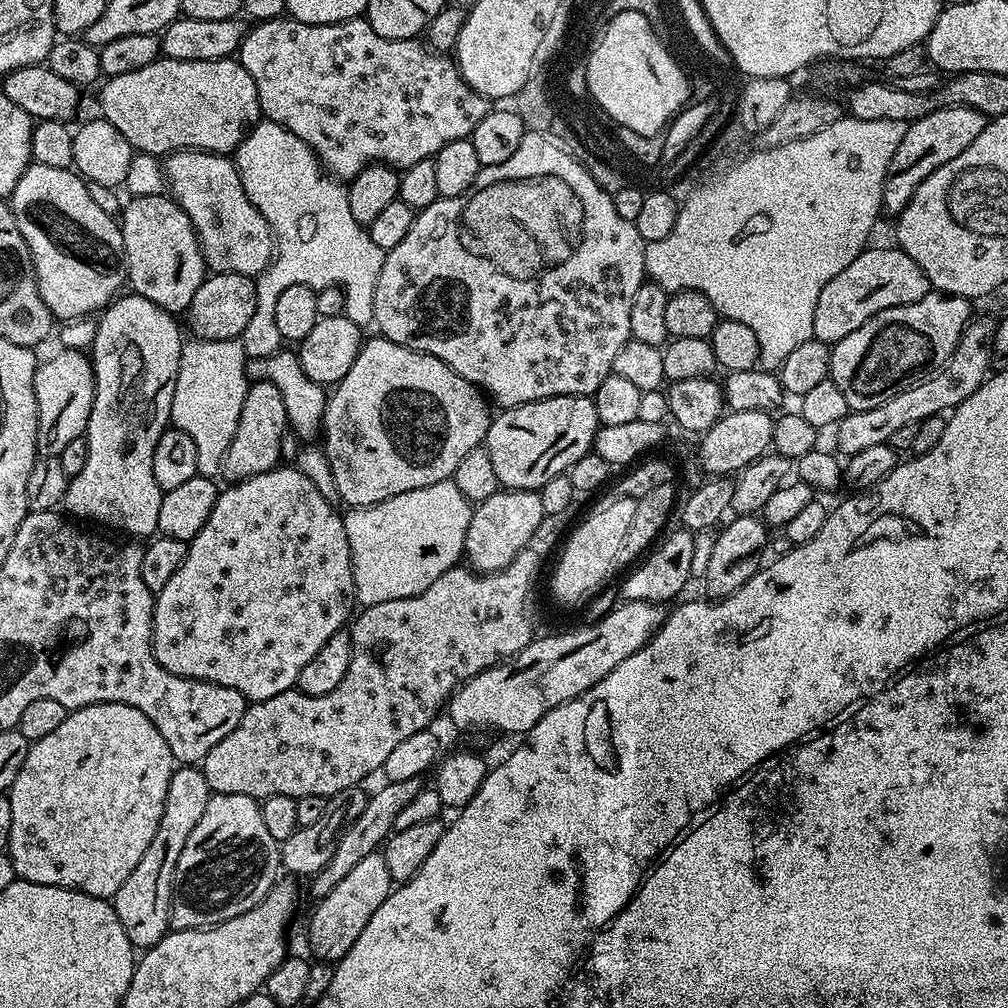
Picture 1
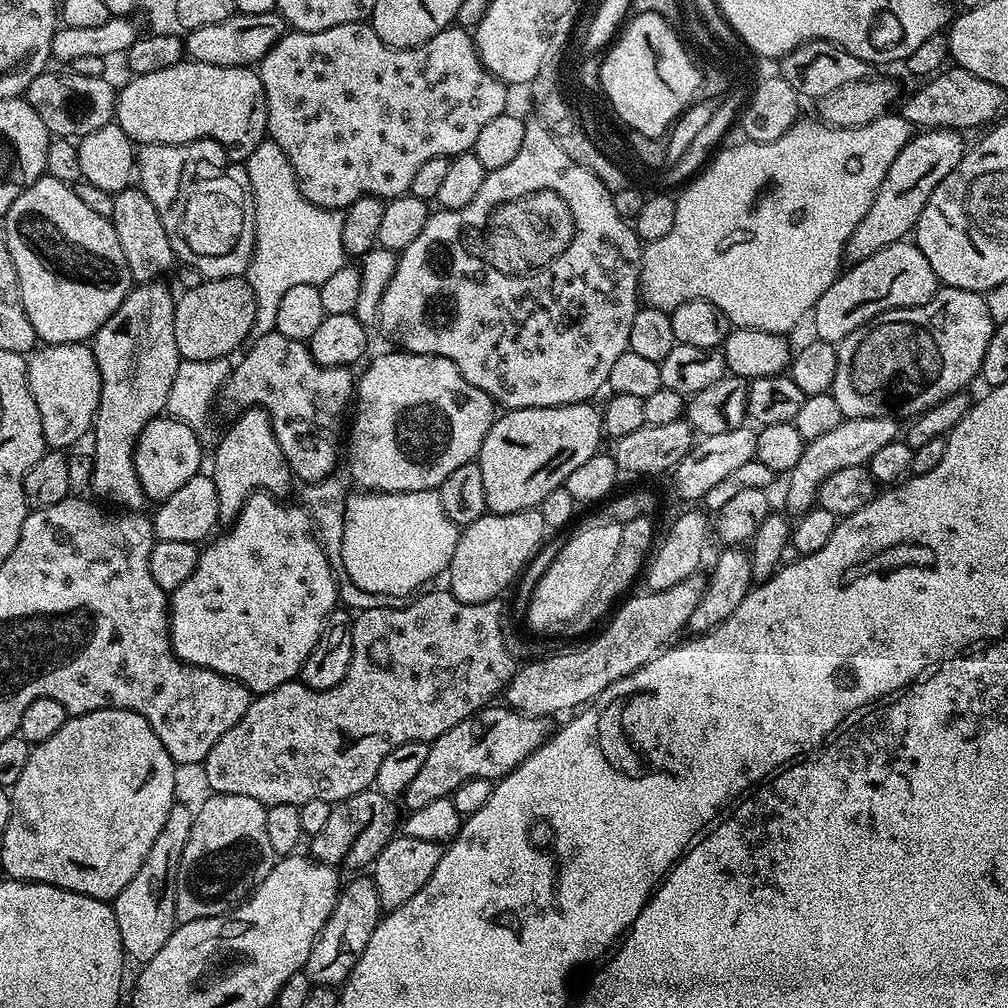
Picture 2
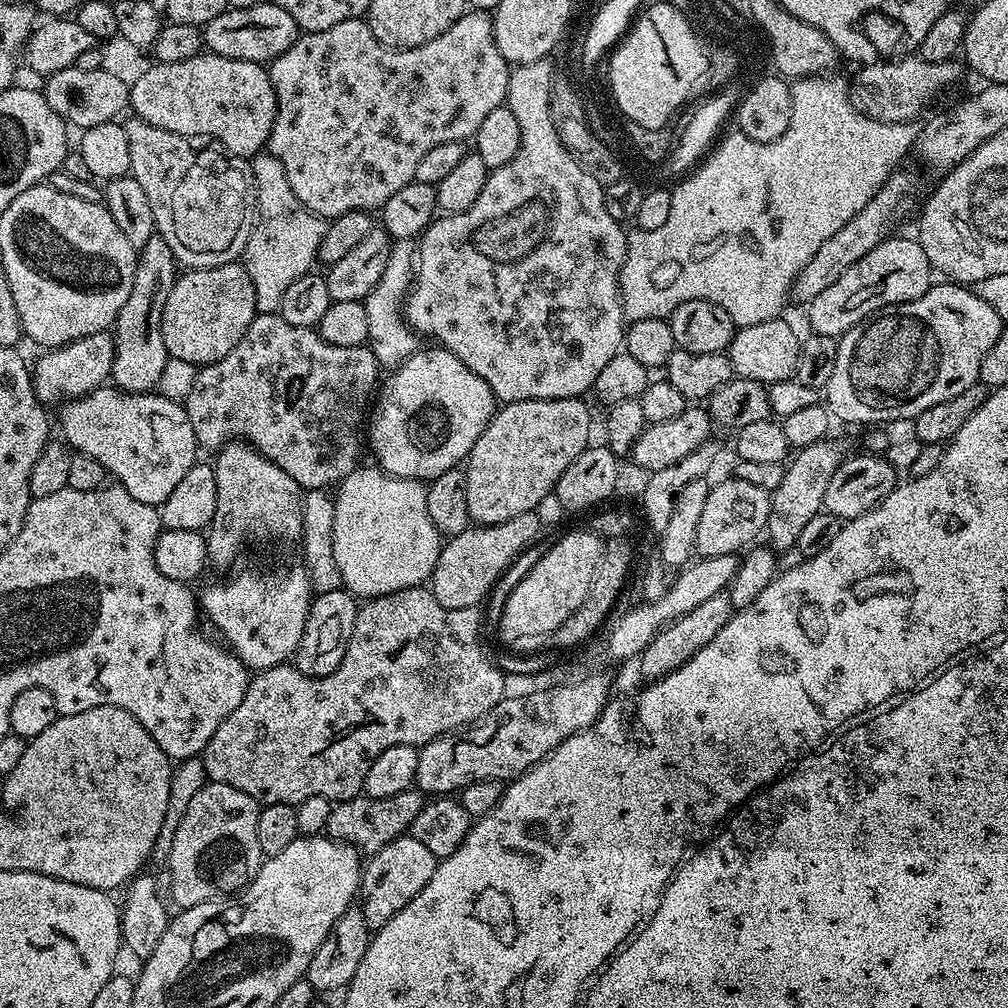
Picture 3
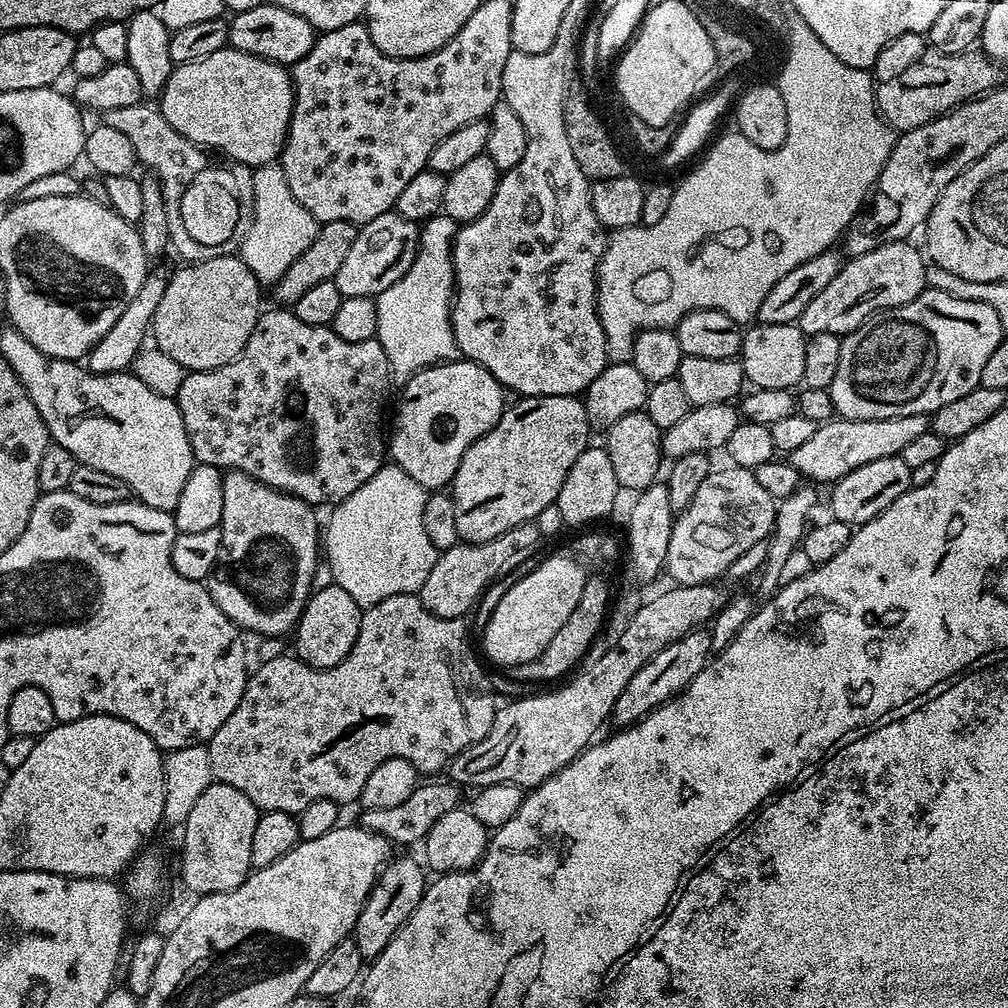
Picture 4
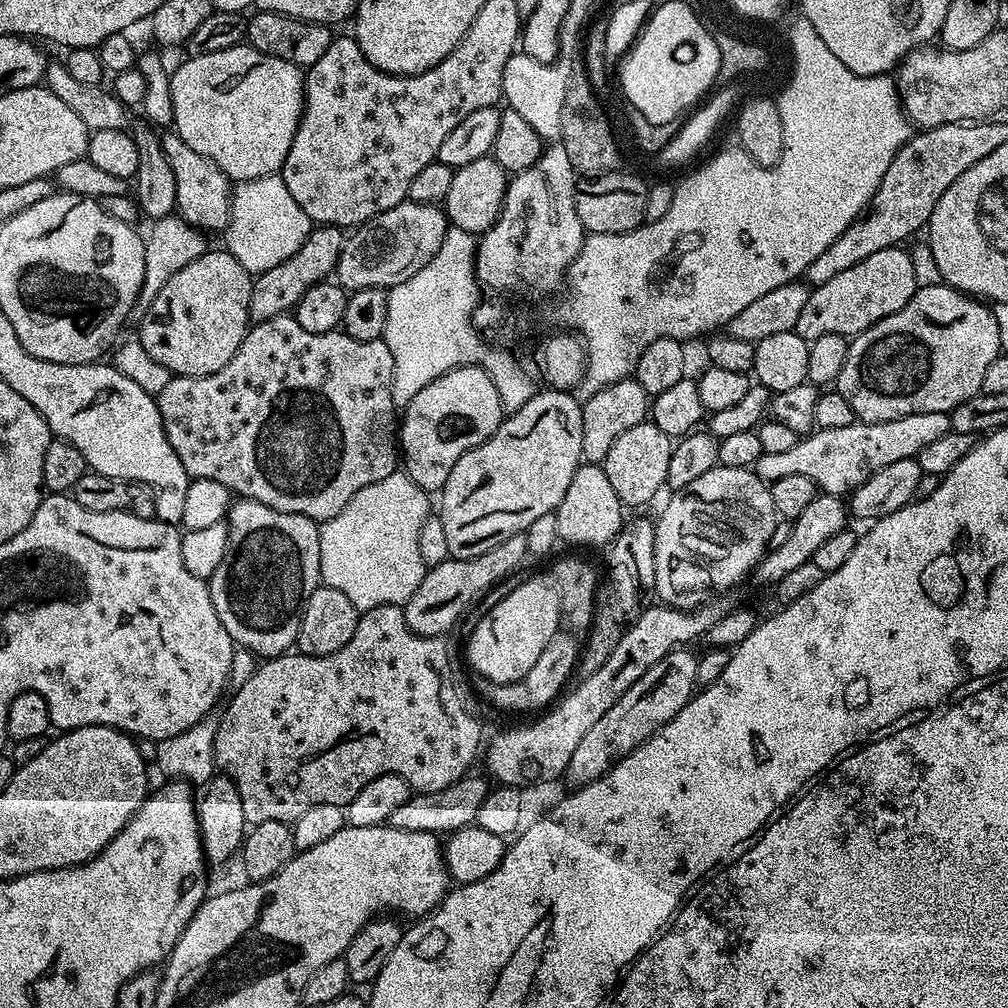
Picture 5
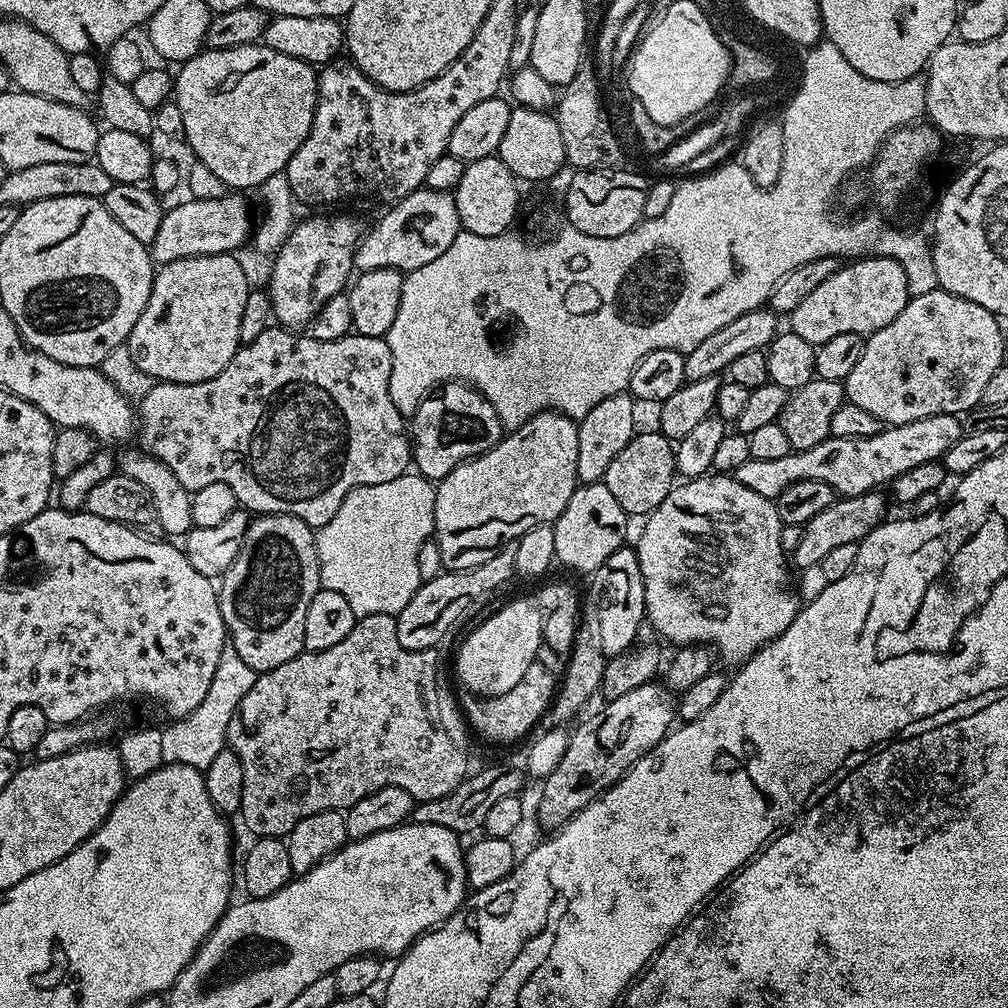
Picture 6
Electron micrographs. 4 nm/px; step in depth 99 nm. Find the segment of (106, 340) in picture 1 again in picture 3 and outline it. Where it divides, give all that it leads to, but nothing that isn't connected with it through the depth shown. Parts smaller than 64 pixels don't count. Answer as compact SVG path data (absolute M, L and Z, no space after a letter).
M153 234L146 246L138 249L130 298L126 298L126 306L122 306L122 310L116 315L116 353L110 380L121 392L151 393L160 383L162 366L166 366L170 359L166 342L162 342L162 310L166 310L166 298L170 298L170 290L177 275L176 255L159 234Z

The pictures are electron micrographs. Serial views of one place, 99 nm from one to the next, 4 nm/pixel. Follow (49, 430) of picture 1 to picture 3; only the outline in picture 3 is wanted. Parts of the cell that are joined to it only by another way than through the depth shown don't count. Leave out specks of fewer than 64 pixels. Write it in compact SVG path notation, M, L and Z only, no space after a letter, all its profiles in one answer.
M105 330L40 354L44 356L38 357L36 365L33 363L30 368L32 385L40 403L51 406L59 396L64 402L76 400L101 387L112 375L115 353L116 341L113 333Z

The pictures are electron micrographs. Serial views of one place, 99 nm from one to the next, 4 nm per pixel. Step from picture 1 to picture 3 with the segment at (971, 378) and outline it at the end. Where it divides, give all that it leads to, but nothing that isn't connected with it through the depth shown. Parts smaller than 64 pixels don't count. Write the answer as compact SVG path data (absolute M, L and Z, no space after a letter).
M825 438L801 448L787 461L782 482L778 482L778 486L770 494L772 505L768 515L766 537L768 536L767 543L773 552L791 553L802 534L803 527L810 522L810 518L814 518L823 509L826 486L830 486L834 470L838 470L838 466L846 458L843 446L832 439Z

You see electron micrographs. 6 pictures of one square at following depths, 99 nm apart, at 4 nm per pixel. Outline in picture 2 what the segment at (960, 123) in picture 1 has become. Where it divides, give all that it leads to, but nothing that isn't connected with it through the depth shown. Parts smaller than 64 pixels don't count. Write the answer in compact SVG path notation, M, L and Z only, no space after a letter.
M954 128L920 130L898 150L898 158L890 162L886 178L882 178L882 186L878 186L878 194L874 194L874 202L870 202L870 210L866 210L862 222L858 222L854 234L850 234L844 244L845 261L870 258L870 254L886 246L901 243L907 237L904 235L915 229L922 206L926 206L930 194L934 194L934 186L938 186L964 157L966 143L960 136L963 135Z

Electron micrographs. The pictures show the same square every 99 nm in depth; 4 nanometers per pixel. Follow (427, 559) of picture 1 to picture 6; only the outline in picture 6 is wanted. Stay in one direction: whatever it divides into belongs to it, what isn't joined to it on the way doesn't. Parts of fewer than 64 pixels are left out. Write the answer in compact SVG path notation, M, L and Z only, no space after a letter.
M408 479L350 490L342 506L338 506L338 514L334 514L334 518L316 532L320 583L334 590L334 594L342 594L346 602L350 602L350 610L354 610L357 618L370 614L395 616L406 602L410 602L410 598L414 598L422 583L418 578L418 546L422 546L422 542L426 542L434 532L436 489L433 481Z

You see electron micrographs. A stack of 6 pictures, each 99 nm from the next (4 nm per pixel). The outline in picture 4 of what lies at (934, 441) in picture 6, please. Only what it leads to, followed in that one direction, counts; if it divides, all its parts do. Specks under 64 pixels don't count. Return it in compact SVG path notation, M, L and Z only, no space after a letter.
M906 414L902 418L882 418L881 420L845 420L833 418L819 425L814 434L798 450L790 453L790 462L800 471L801 477L808 476L817 485L831 486L846 478L850 470L866 466L866 462L875 462L878 458L899 456L902 450L918 434L929 431L930 420L922 414Z

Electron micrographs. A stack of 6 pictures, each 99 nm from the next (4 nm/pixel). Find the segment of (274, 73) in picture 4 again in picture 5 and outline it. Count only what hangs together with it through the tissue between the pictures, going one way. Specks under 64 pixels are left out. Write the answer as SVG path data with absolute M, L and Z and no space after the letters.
M245 42L230 46L230 50L217 50L214 54L188 56L177 66L176 72L174 68L171 78L172 93L174 94L174 118L172 119L174 132L175 135L182 138L182 142L186 142L186 146L190 146L190 150L198 150L198 154L202 154L210 162L214 162L214 166L218 166L224 171L229 181L232 182L243 182L279 173L280 168L286 162L286 154L290 154L290 142L294 142L294 134L300 125L300 115L304 113L306 76L299 66L290 62L282 62L282 58L274 58L270 54L262 54Z

